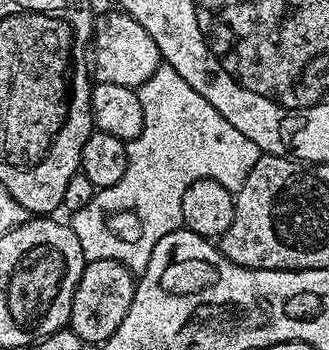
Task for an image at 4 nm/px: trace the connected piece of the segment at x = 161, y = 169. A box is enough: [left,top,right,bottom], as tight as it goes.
[70,63,262,274]

